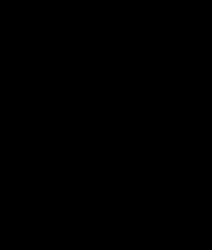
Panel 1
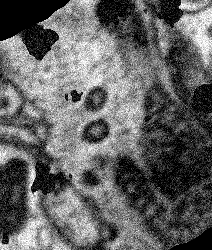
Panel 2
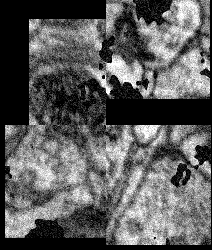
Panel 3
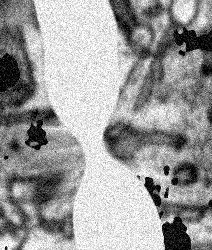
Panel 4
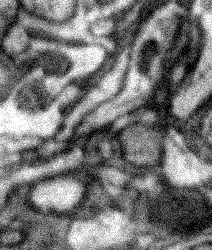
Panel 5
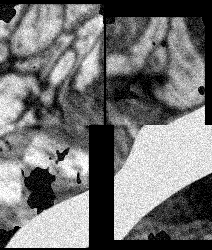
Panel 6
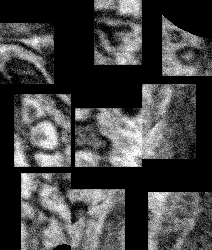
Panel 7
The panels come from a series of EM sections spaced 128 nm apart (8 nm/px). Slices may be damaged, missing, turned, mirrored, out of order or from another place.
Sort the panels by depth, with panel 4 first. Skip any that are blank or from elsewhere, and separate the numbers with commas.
4, 3, 5, 6, 7, 2

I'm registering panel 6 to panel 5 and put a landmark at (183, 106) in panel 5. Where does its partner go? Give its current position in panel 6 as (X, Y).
(176, 98)

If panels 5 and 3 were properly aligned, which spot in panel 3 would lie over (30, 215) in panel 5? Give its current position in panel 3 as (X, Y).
(123, 58)

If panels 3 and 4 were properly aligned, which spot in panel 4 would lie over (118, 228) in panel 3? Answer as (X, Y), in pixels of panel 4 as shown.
(148, 97)

